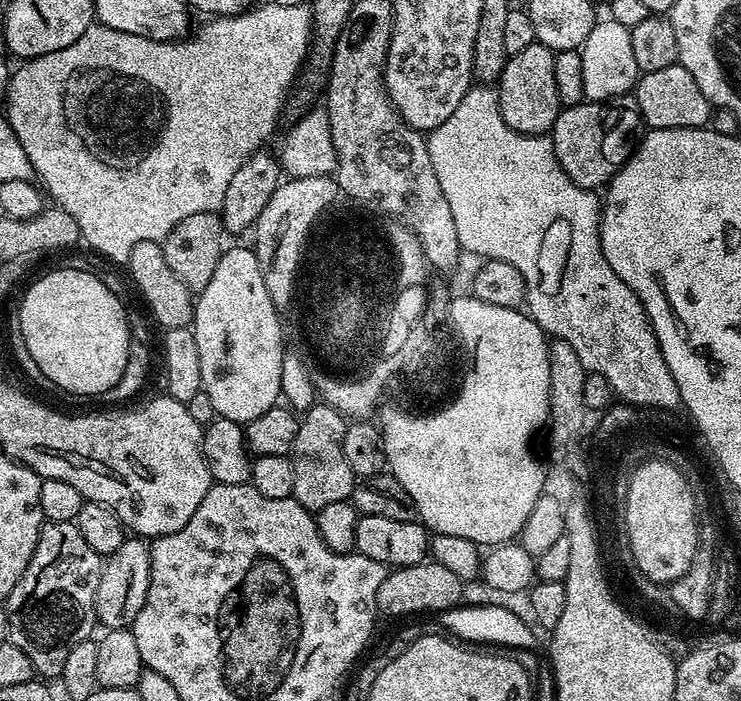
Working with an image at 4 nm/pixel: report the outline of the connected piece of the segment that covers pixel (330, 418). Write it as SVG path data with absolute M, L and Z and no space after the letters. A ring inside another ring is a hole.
M317 402L299 417L298 438L294 438L292 455L294 466L294 490L291 499L315 514L322 506L331 506L351 497L357 477L346 462L343 442L346 438L346 416L336 408L323 402Z

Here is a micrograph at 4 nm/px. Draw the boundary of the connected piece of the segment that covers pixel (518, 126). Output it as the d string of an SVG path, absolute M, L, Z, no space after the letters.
M534 43L526 50L508 57L498 81L500 113L515 132L522 136L543 136L551 133L552 123L562 107L558 86L554 86L554 58L556 53L545 44Z

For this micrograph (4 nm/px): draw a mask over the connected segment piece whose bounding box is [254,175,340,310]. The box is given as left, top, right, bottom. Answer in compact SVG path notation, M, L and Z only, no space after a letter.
M331 175L288 178L274 190L270 202L266 202L266 210L258 214L254 225L254 233L256 232L254 251L260 263L262 278L266 282L266 291L270 294L270 302L274 302L276 308L287 309L292 295L296 290L298 292L296 275L300 272L300 276L302 272L302 261L310 244L308 235L311 234L316 219L333 207L339 189L339 184Z

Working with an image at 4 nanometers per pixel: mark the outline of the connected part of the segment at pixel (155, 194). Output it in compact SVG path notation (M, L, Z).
M268 2L261 8L249 7L248 11L239 12L236 16L218 16L205 21L197 30L196 37L194 32L191 38L181 38L175 42L151 40L122 30L93 26L86 30L86 34L82 34L82 38L78 38L78 42L70 42L70 46L62 50L54 50L54 54L37 56L34 60L21 63L21 68L17 72L15 69L8 81L8 125L14 130L18 142L22 142L22 150L26 150L26 158L30 158L35 179L51 199L52 196L56 199L53 201L59 208L76 219L83 243L88 243L94 251L101 252L106 259L113 260L120 266L127 265L130 250L134 250L138 242L164 241L170 230L182 222L182 218L190 218L190 214L220 212L226 198L226 186L230 186L234 170L238 170L246 158L261 151L267 145L264 143L271 138L272 131L280 120L284 95L291 90L300 67L305 67L313 41L312 9L304 2L298 6L278 6L275 2Z

